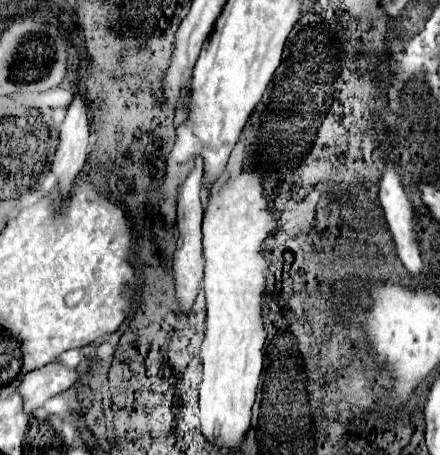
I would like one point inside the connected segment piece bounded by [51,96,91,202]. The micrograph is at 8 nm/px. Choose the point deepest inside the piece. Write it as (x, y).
(70, 156)

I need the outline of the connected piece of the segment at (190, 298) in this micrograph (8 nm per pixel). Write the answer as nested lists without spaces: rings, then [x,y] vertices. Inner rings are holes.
[[[203,160],[195,162],[195,170],[187,176],[179,192],[179,206],[177,206],[177,250],[173,254],[173,280],[175,280],[175,300],[181,306],[181,312],[187,316],[197,294],[203,290],[203,246],[201,246],[201,220],[203,220],[203,206],[199,200],[203,178]]]

